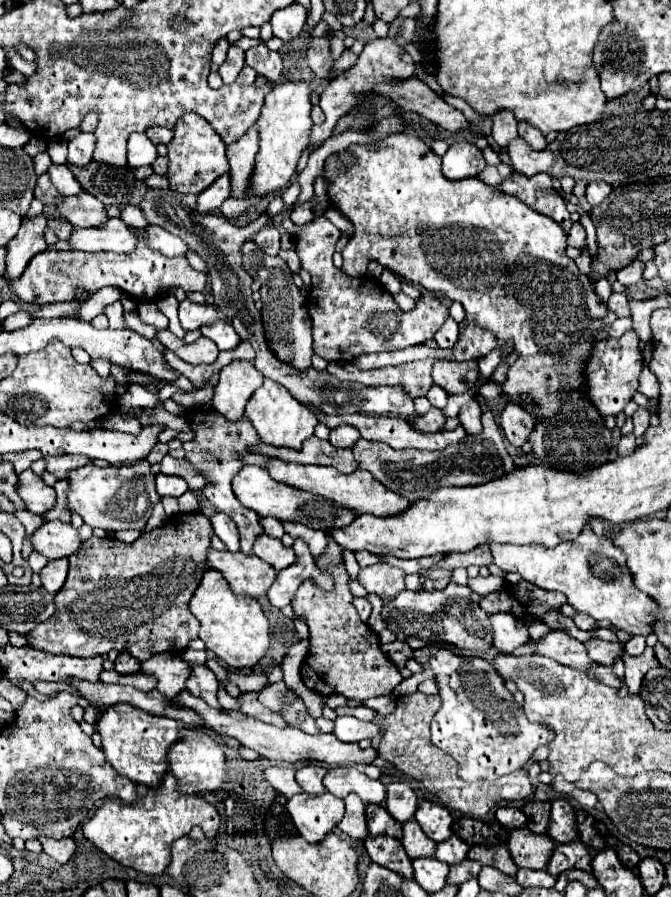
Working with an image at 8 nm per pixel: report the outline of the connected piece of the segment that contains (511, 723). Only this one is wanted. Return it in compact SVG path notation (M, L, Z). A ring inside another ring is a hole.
M443 648L429 660L439 686L443 704L431 722L433 744L455 758L459 776L467 782L497 780L505 774L519 770L531 754L553 740L553 732L545 726L529 722L523 708L507 692L505 680L493 670L491 662L471 656L455 656Z

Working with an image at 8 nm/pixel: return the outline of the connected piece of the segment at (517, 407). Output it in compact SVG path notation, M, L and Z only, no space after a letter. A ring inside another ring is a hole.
M511 400L501 414L501 426L503 426L505 438L513 446L523 446L533 430L533 424L535 424L533 418L535 416L523 408L521 400L519 402Z

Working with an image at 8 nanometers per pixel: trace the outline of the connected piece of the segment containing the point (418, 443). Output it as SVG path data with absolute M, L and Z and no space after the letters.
M309 406L311 412L315 412L315 416L319 418L319 422L323 422L329 430L335 430L341 424L349 424L355 426L359 430L359 434L365 440L375 440L375 442L385 442L395 450L405 450L405 448L417 448L417 450L443 450L449 444L455 444L459 440L465 438L465 430L463 426L457 426L455 430L449 432L435 432L435 434L421 434L417 430L411 428L411 424L405 418L393 418L393 416L365 416L365 414L335 414L335 416L327 416L319 410L313 410L313 406Z

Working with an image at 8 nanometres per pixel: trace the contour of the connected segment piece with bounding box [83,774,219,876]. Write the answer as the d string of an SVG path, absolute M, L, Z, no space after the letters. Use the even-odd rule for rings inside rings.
M167 774L157 790L149 790L145 798L133 804L107 800L95 812L95 816L83 824L83 834L115 862L149 876L157 876L171 862L171 844L177 838L189 834L193 826L201 826L207 838L215 838L219 830L219 814L201 796L181 794L177 790L175 778Z

